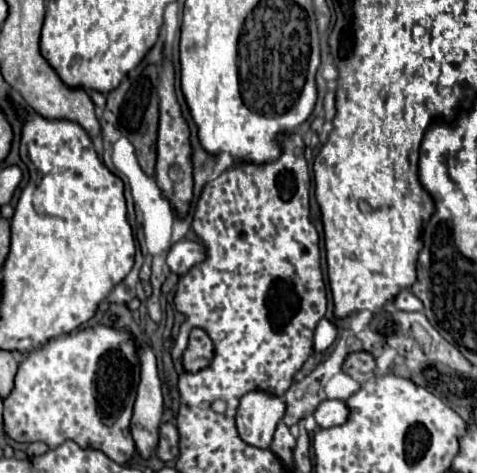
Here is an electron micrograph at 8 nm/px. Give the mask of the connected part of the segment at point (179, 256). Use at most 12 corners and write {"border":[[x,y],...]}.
{"border":[[183,239],[167,253],[167,265],[183,275],[205,261],[203,243]]}

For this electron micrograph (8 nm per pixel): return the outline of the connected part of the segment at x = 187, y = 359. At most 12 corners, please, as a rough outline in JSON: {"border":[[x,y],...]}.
{"border":[[193,329],[183,353],[187,371],[199,371],[213,359],[213,343]]}

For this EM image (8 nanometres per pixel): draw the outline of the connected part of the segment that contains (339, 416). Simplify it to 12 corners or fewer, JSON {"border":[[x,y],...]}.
{"border":[[323,401],[315,409],[319,427],[335,427],[347,421],[343,401]]}

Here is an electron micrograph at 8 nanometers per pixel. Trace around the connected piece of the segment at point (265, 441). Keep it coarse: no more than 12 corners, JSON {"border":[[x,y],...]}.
{"border":[[251,391],[237,409],[239,437],[269,449],[281,397]]}

